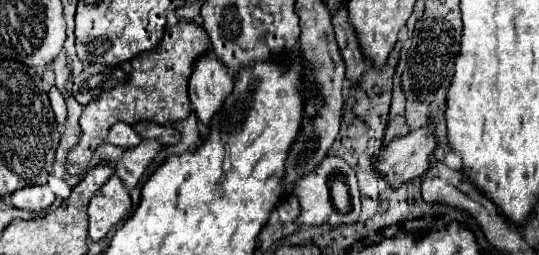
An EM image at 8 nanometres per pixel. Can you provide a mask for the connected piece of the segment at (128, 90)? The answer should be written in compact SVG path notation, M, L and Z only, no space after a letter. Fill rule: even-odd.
M181 19L173 27L167 25L163 39L157 43L157 47L151 51L139 53L133 59L133 71L125 83L119 83L111 91L103 91L97 99L85 105L83 115L79 119L81 139L79 139L79 145L69 153L65 161L65 169L71 175L83 175L89 169L89 161L95 147L107 139L109 129L117 121L135 125L143 119L151 119L155 123L171 125L175 121L185 119L191 113L187 85L193 73L193 65L199 57L207 55L209 51L211 51L211 41L203 25L189 19Z

